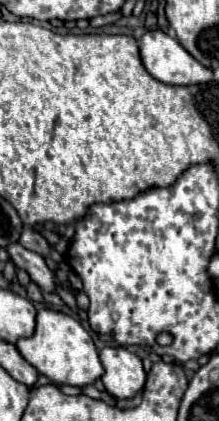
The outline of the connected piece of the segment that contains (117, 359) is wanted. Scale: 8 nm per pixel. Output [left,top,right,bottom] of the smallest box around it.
[100,346,146,400]

